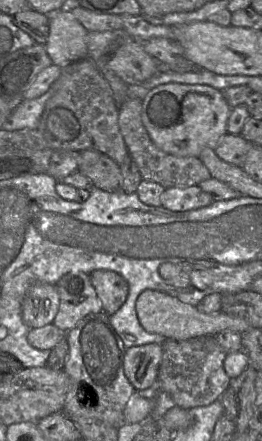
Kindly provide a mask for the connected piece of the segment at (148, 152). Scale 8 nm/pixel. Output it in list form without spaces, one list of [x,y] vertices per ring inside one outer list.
[[[128,98],[119,105],[118,122],[121,134],[124,138],[128,152],[132,160],[136,163],[143,179],[161,184],[164,188],[198,186],[200,182],[213,178],[204,163],[194,156],[180,157],[164,152],[158,148],[151,140],[142,121],[143,100],[139,98]]]

